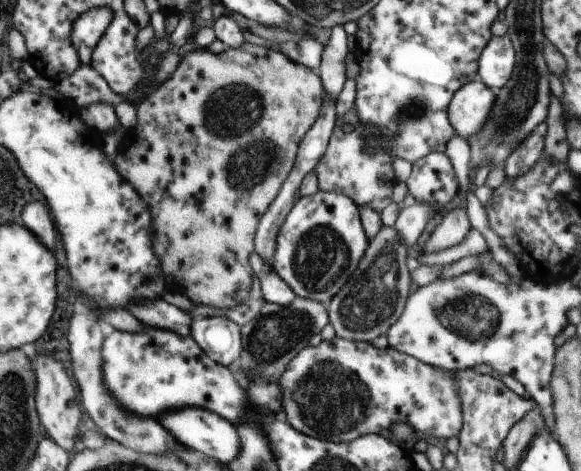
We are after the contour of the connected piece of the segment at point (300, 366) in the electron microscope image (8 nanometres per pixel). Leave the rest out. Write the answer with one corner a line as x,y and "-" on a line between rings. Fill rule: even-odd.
338,336
322,340
316,347
308,345
302,349
290,361
277,383
282,391
282,414
287,422
296,431
327,442
348,443
370,434
391,440
392,423
402,421
414,429
414,438
408,443
398,443
397,446
412,453
415,445
423,439
449,439
458,436
462,429
462,403
452,372
422,363
416,357
400,353
389,346
376,349
368,342
354,342

